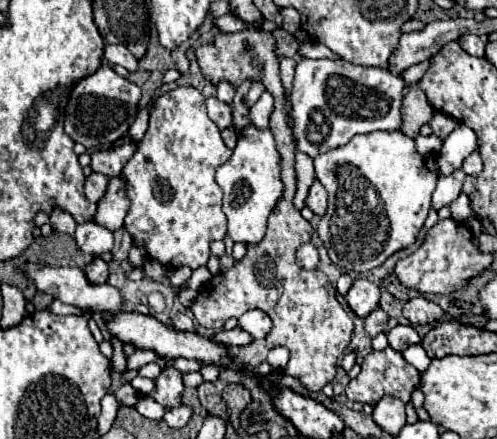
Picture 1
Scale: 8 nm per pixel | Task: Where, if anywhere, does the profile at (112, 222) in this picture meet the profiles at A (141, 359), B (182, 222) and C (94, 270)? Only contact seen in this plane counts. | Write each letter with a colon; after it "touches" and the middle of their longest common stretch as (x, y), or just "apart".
A: apart
B: touches (127, 198)
C: apart

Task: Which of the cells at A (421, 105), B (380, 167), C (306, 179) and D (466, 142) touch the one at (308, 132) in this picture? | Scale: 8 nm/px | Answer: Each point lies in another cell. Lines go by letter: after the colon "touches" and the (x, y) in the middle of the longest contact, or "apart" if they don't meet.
A: touches (400, 113)
B: touches (354, 136)
C: touches (304, 154)
D: apart

